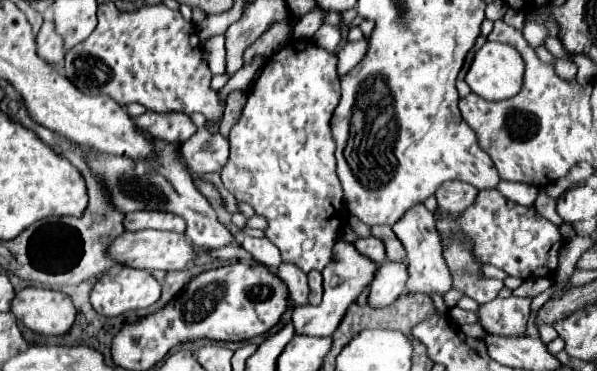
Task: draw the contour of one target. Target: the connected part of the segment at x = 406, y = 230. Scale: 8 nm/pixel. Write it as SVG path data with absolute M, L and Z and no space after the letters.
M424 205L412 207L394 227L392 231L396 233L396 237L402 241L404 249L406 249L406 259L408 259L408 267L410 267L410 279L408 279L408 289L414 293L440 293L444 295L446 291L452 289L452 279L450 279L450 271L442 259L442 243L440 243L440 233L436 231L436 219L434 213L430 213Z

